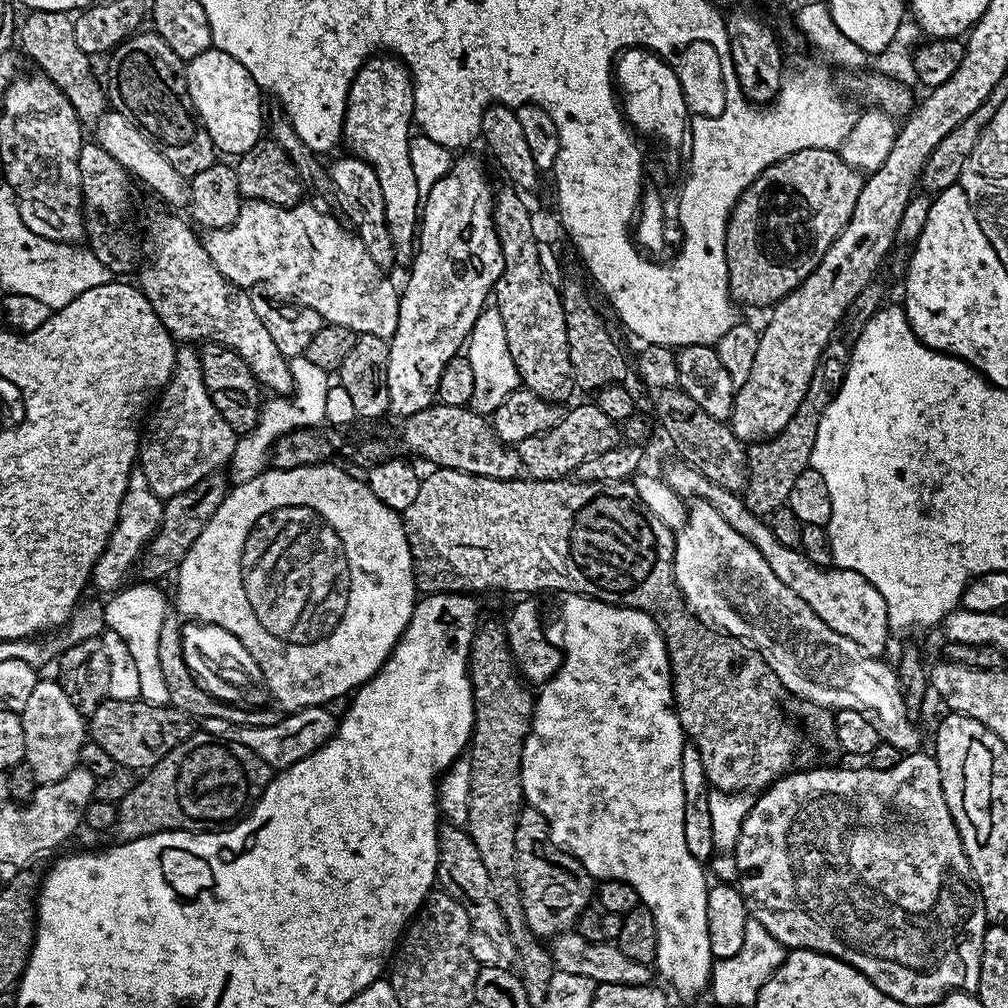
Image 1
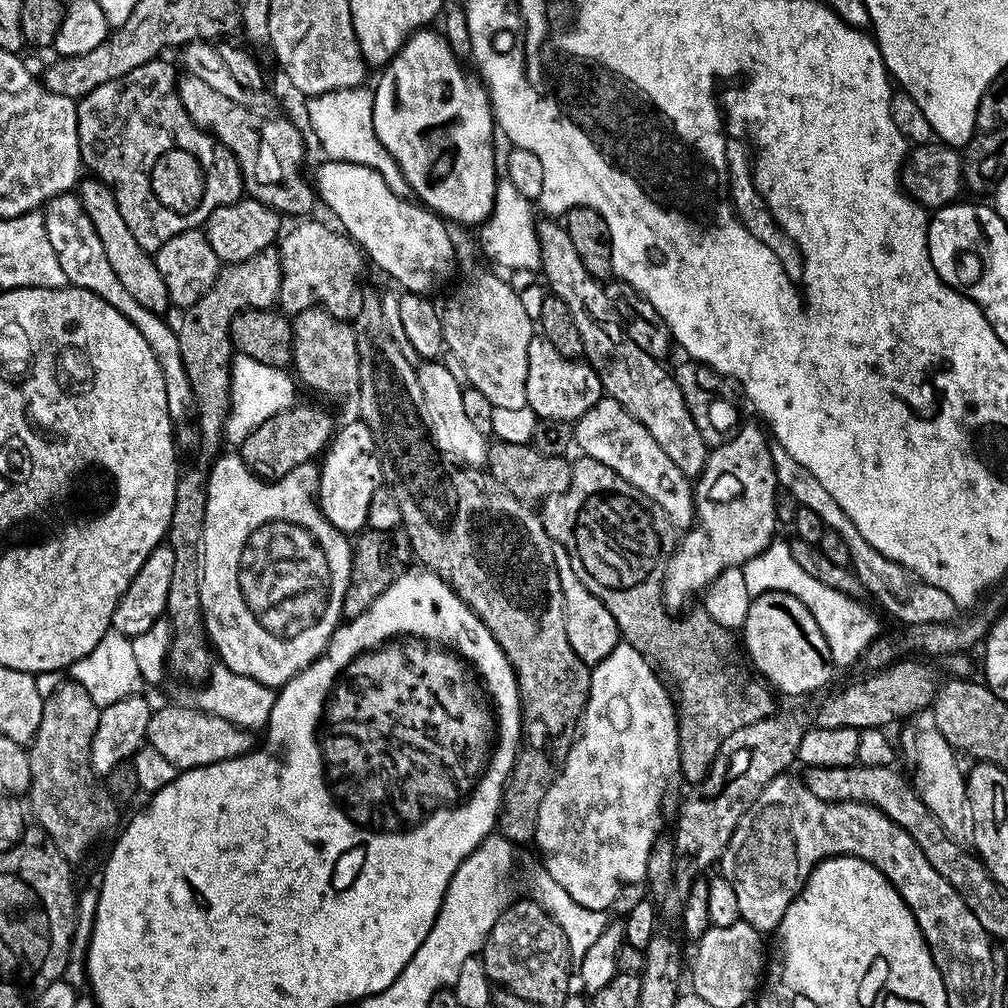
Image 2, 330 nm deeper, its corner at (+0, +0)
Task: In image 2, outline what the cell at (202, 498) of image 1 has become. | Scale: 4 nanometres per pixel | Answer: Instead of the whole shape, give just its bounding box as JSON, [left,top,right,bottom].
[238,402,334,482]

